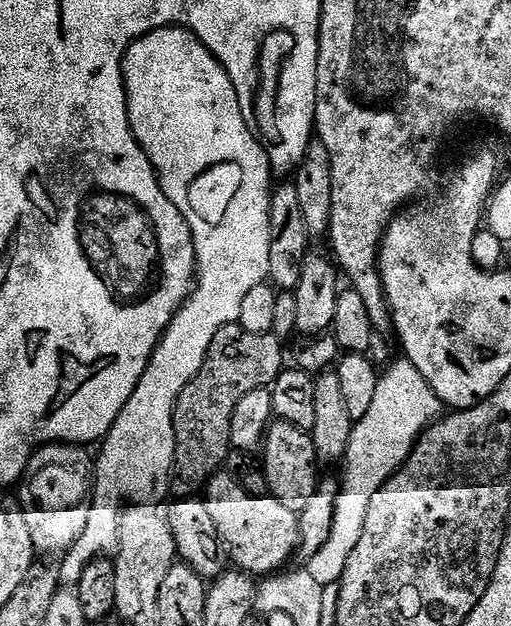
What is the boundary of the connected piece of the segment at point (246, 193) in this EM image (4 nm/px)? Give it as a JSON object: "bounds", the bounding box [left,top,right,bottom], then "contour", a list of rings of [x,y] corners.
{"bounds":[58,26,273,584],"contour":[[[166,26],[141,36],[125,52],[123,57],[123,87],[127,90],[127,111],[129,112],[131,130],[135,134],[135,139],[137,139],[143,151],[149,156],[151,167],[155,169],[155,175],[159,177],[159,187],[163,189],[165,196],[169,196],[172,204],[179,209],[181,216],[186,220],[191,229],[191,235],[195,244],[197,285],[192,289],[191,295],[183,301],[183,307],[175,313],[173,320],[167,325],[167,330],[161,336],[161,340],[157,344],[157,348],[153,352],[153,356],[149,360],[149,364],[145,368],[137,388],[133,388],[133,396],[129,396],[125,408],[121,408],[113,428],[107,433],[106,438],[101,443],[103,451],[97,454],[93,475],[93,497],[91,499],[91,511],[89,512],[89,524],[85,524],[85,532],[81,532],[81,540],[77,540],[77,544],[73,544],[73,548],[62,555],[61,561],[58,563],[59,577],[67,584],[78,583],[81,580],[81,574],[91,561],[96,561],[104,556],[114,555],[115,551],[119,549],[119,515],[124,503],[128,500],[150,499],[147,497],[154,490],[159,494],[169,490],[169,483],[172,481],[173,467],[175,465],[175,405],[179,399],[179,393],[191,383],[193,376],[197,376],[197,372],[201,372],[201,364],[205,364],[205,356],[209,352],[209,344],[213,344],[213,336],[217,336],[217,332],[221,332],[221,328],[238,323],[241,316],[241,303],[245,301],[247,293],[253,288],[264,285],[270,279],[270,202],[273,191],[273,183],[271,184],[271,177],[273,177],[271,161],[267,159],[267,150],[263,147],[263,143],[259,141],[255,131],[247,127],[247,121],[241,112],[241,104],[237,100],[237,88],[233,88],[233,80],[229,80],[223,65],[213,56],[213,52],[209,52],[209,48],[205,48],[205,44],[201,42],[192,30],[182,26]]]}

